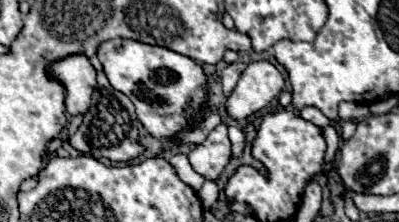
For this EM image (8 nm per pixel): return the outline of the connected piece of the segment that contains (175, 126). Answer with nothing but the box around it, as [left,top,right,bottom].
[97,38,207,138]

